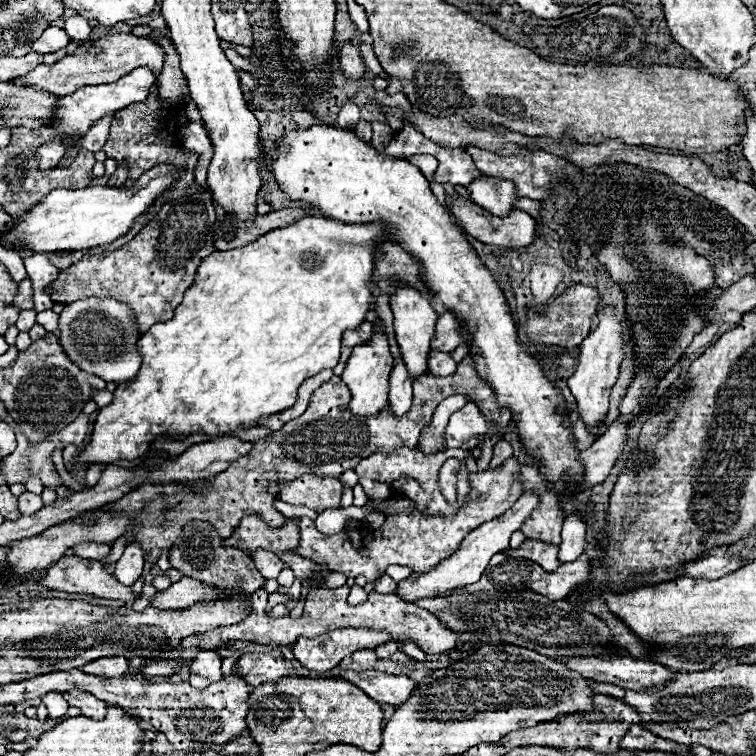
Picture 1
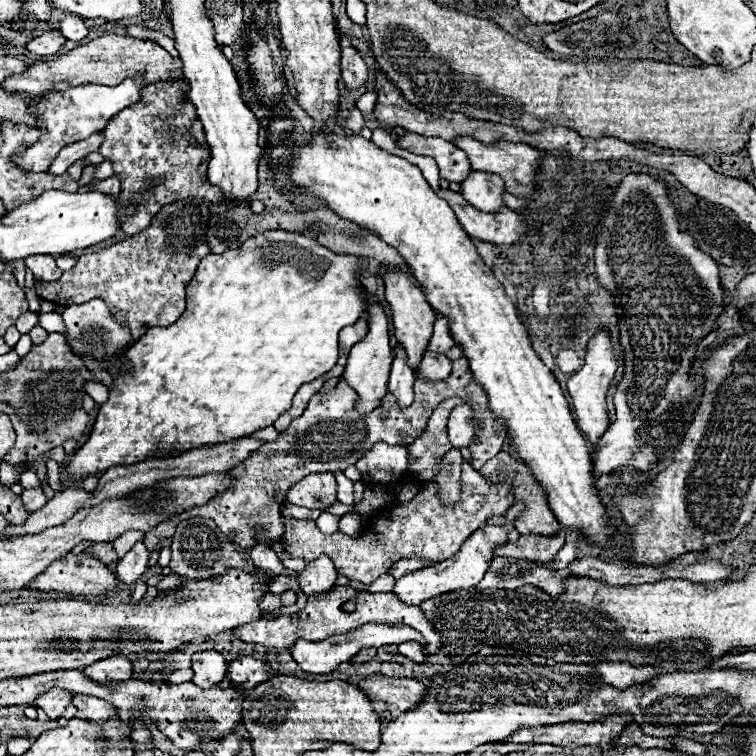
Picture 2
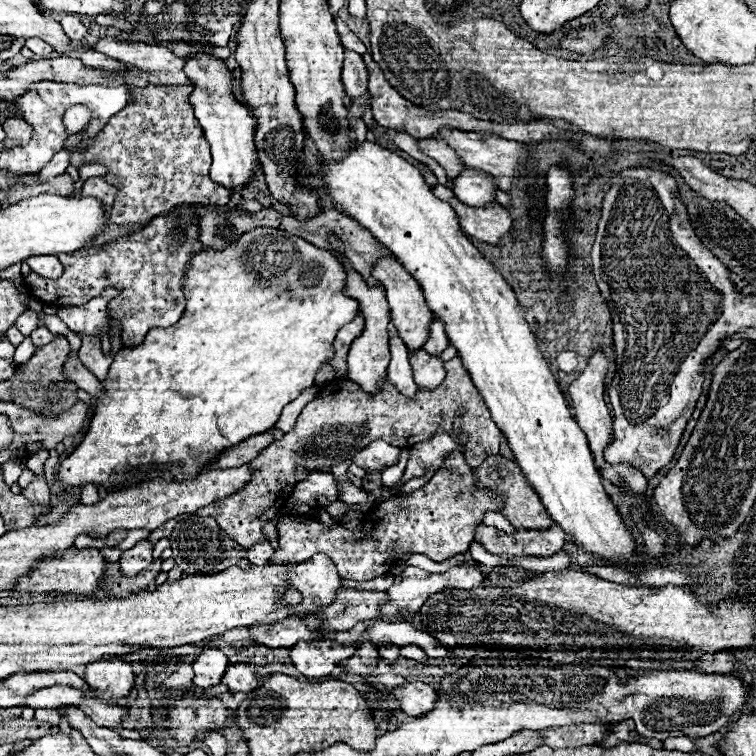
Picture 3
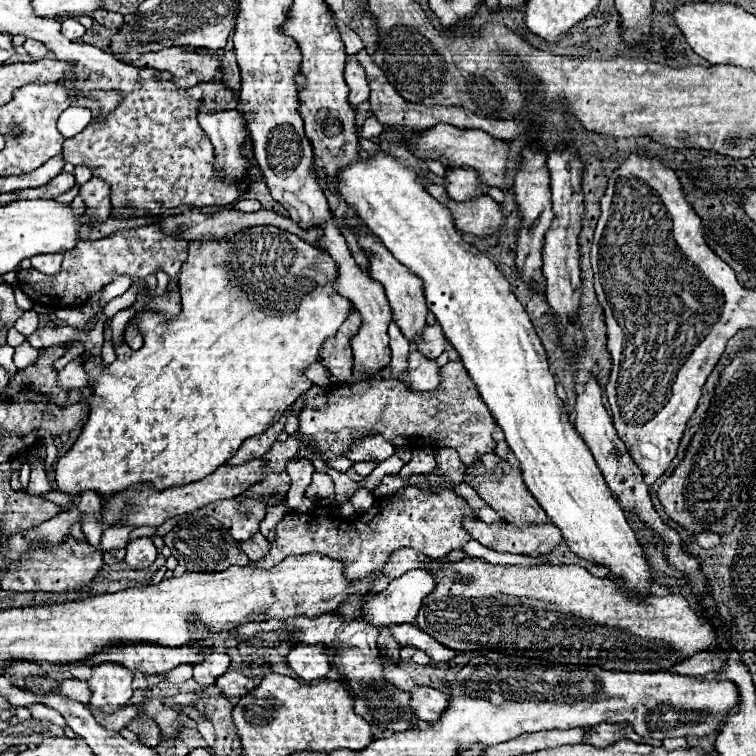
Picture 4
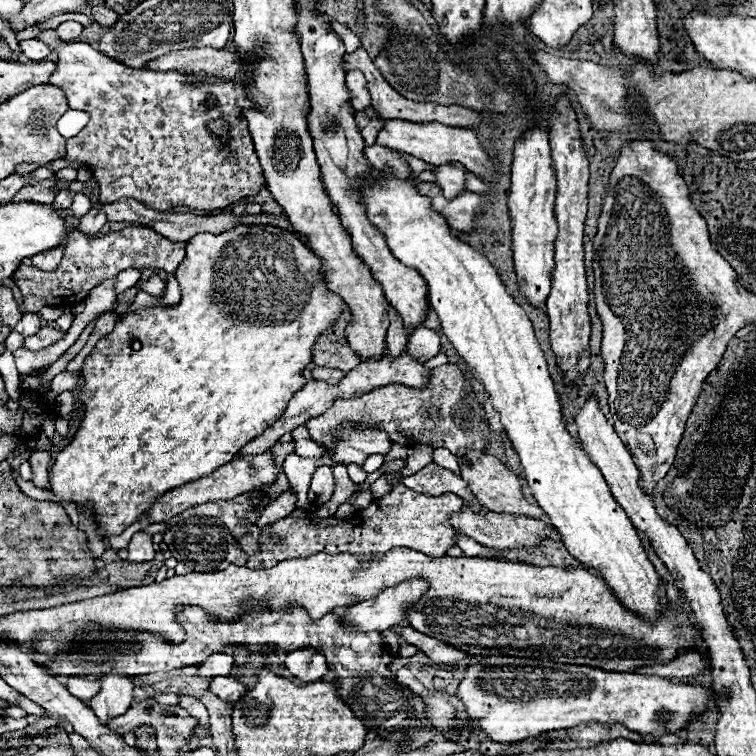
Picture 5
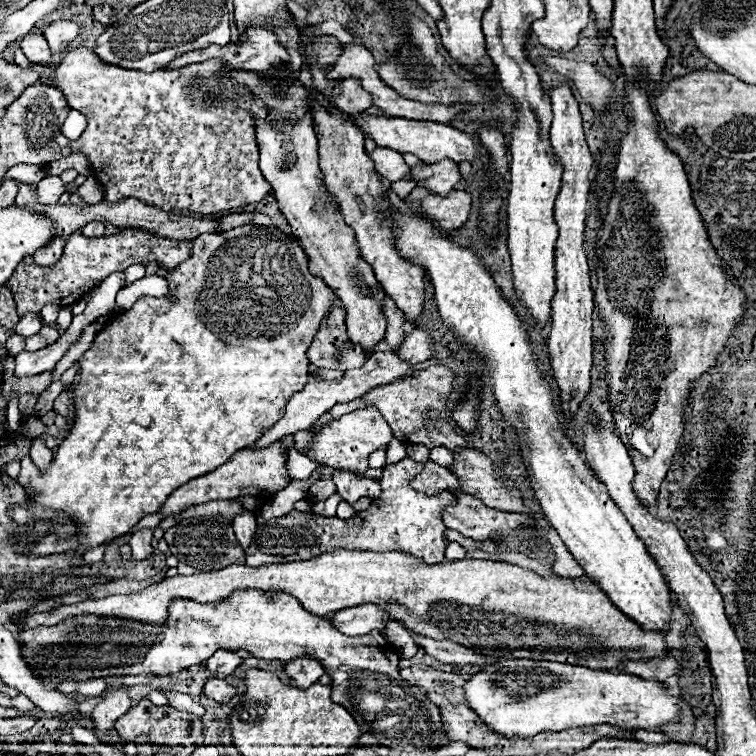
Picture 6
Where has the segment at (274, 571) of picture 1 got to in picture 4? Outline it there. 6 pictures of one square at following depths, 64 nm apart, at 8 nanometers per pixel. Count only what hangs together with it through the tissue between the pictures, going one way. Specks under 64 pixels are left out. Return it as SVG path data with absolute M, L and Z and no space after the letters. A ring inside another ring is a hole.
M256 532L254 538L250 538L250 542L240 542L240 548L248 554L248 558L250 558L252 562L256 562L256 560L260 560L262 556L266 556L266 552L268 552L268 542L266 542L266 538L264 538L260 532Z

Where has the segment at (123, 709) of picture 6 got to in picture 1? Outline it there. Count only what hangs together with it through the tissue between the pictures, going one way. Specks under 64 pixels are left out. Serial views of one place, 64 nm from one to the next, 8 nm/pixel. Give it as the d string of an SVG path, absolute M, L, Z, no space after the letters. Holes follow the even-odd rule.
M122 656L98 658L80 668L82 672L94 672L94 676L126 676L128 674L128 660Z

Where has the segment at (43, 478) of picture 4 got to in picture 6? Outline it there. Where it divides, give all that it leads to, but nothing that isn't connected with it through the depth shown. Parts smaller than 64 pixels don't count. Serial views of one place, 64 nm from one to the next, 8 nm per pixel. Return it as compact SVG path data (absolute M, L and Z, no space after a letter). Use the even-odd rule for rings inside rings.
M38 436L38 438L32 440L30 456L32 456L32 462L34 462L40 470L44 470L44 468L50 464L50 460L52 460L52 450L50 450L50 448L44 444L44 440Z

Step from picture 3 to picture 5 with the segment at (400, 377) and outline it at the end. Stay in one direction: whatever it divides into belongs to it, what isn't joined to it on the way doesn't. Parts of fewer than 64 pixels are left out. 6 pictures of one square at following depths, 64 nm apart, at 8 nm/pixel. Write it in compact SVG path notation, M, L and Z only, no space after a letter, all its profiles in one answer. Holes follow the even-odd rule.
M392 306L388 310L388 314L390 314L390 326L388 326L388 334L386 334L386 348L392 356L400 356L406 350L408 334L406 334L406 328L402 326L398 312Z

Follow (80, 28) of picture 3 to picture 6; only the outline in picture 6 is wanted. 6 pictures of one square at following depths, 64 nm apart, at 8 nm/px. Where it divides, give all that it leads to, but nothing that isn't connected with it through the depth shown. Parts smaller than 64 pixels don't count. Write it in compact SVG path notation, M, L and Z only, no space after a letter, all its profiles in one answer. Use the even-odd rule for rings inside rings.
M56 20L44 30L44 36L50 44L52 54L62 54L68 48L68 44L78 36L78 26L70 20Z

